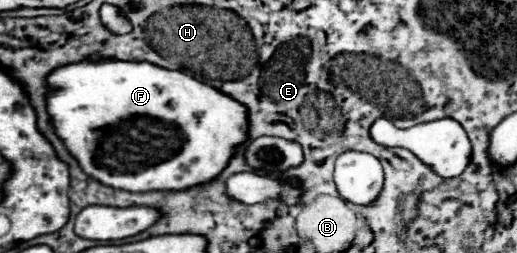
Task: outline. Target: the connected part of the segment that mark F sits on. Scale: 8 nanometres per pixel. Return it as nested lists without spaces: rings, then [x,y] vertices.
[[[84,58],[54,68],[46,76],[46,86],[50,124],[68,152],[90,178],[128,192],[186,190],[210,182],[226,168],[236,144],[244,142],[248,132],[248,112],[240,102],[180,70],[166,70],[150,62]]]

